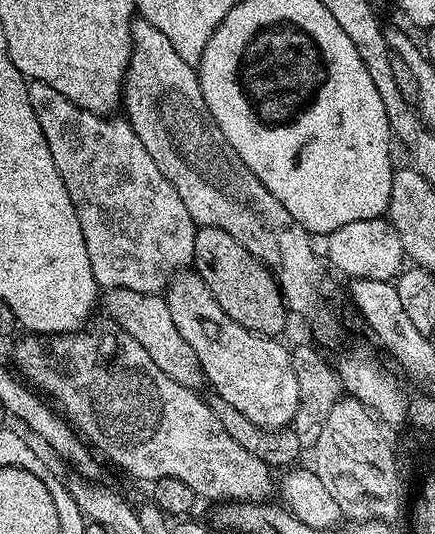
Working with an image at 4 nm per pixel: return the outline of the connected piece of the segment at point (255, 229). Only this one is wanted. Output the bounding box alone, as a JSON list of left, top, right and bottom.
[121,17,316,270]

